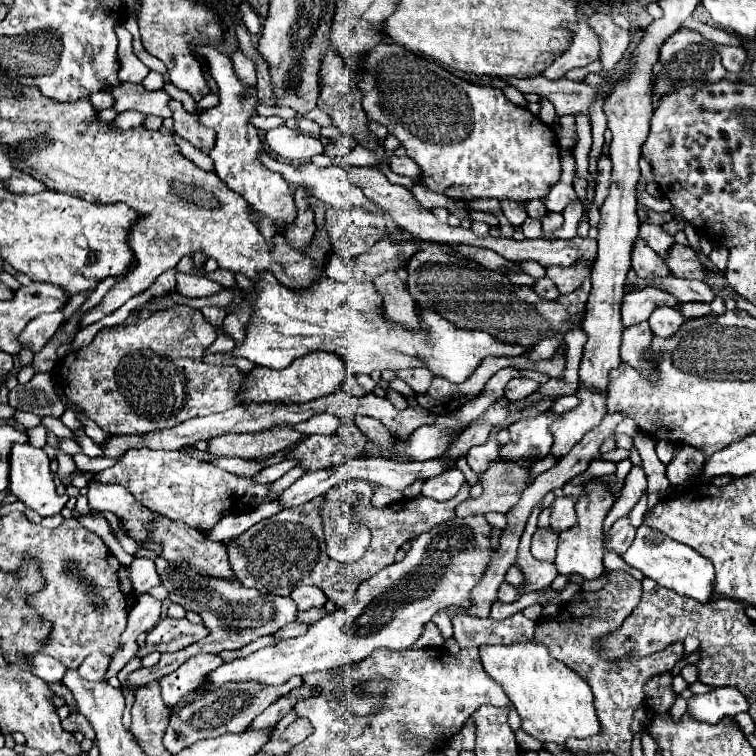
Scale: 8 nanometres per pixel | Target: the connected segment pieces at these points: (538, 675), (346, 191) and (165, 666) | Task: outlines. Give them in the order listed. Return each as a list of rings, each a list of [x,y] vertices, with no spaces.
[[[540,644],[482,646],[484,670],[502,686],[522,718],[522,730],[540,742],[564,744],[568,738],[588,738],[600,734],[600,722],[592,704],[590,686],[566,664],[554,660]]]
[[[258,152],[258,158],[260,162],[272,170],[272,172],[280,172],[284,176],[284,180],[290,184],[292,190],[298,190],[298,188],[304,188],[310,196],[322,200],[324,204],[328,206],[334,206],[334,208],[346,208],[346,206],[362,206],[362,208],[368,208],[368,210],[378,210],[376,204],[372,204],[370,200],[366,200],[366,196],[362,194],[362,190],[358,186],[354,186],[350,180],[348,180],[348,174],[340,168],[340,166],[328,166],[328,168],[318,168],[314,166],[312,162],[308,164],[300,164],[300,166],[292,166],[292,164],[282,164],[278,160],[274,160],[268,152]]]
[[[156,558],[156,572],[164,584],[164,588],[168,590],[168,598],[170,602],[180,604],[184,610],[196,612],[202,616],[204,626],[210,630],[210,634],[206,638],[202,638],[200,642],[174,652],[174,654],[162,654],[162,658],[158,660],[158,664],[150,666],[150,668],[138,668],[134,670],[126,682],[122,684],[122,688],[130,688],[132,692],[136,688],[142,688],[154,680],[162,680],[164,676],[172,674],[178,666],[182,666],[190,656],[196,654],[220,654],[222,650],[240,650],[246,644],[254,642],[260,636],[272,634],[276,630],[280,630],[282,626],[290,624],[296,620],[296,606],[294,602],[290,602],[290,598],[282,598],[282,596],[270,596],[270,594],[262,594],[258,590],[246,590],[238,580],[224,580],[224,578],[206,578],[198,572],[194,572],[192,568],[188,568],[186,564],[170,564],[164,558]]]

